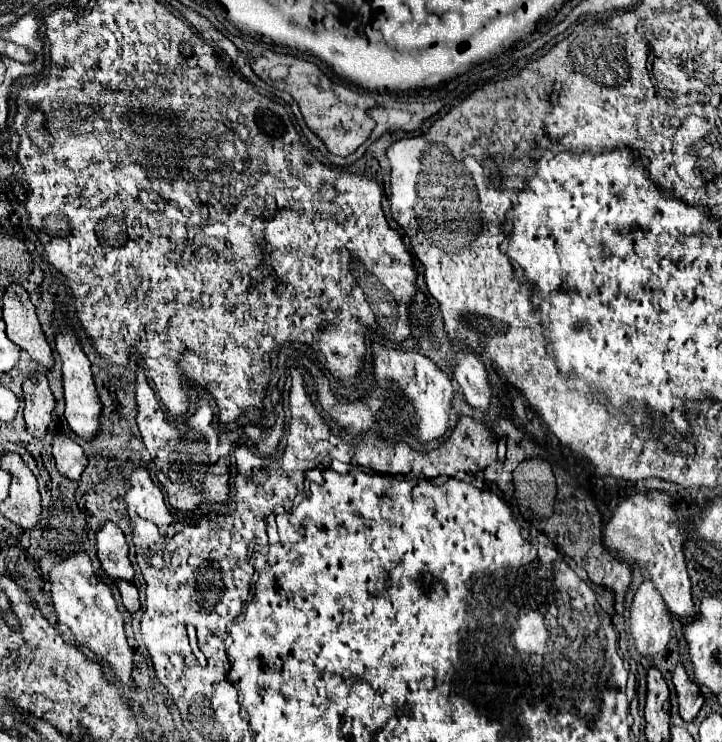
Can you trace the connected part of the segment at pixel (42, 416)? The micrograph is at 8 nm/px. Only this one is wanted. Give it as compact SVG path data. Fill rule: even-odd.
M37 370L33 372L33 376L27 376L23 380L23 400L25 400L27 430L35 438L43 438L55 408L55 398L51 396L49 382L43 370Z

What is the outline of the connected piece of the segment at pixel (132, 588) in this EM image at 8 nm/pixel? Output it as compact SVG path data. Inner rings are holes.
M115 580L115 586L119 588L121 592L121 600L123 600L123 606L133 614L139 610L139 594L137 594L137 586L129 580Z

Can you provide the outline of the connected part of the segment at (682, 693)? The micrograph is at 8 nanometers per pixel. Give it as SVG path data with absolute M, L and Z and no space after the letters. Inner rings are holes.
M683 662L677 664L675 672L673 672L673 684L677 690L677 702L679 702L679 714L685 722L691 722L699 708L703 706L703 696L699 686L689 678Z

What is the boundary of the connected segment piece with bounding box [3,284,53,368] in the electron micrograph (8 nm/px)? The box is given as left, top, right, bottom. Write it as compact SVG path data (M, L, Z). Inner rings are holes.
M9 284L3 294L3 320L7 324L7 336L17 346L21 346L33 360L43 368L53 366L51 348L45 340L41 324L35 316L35 306L29 294L19 284Z

